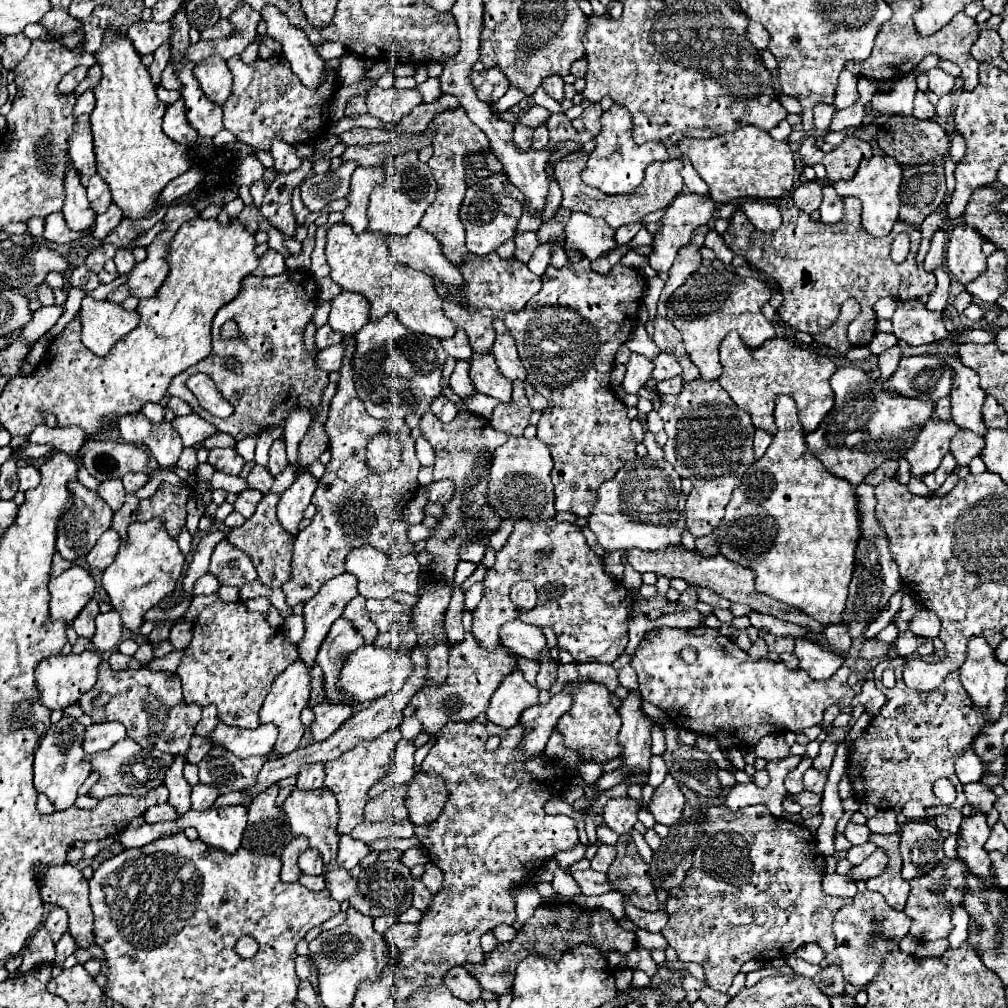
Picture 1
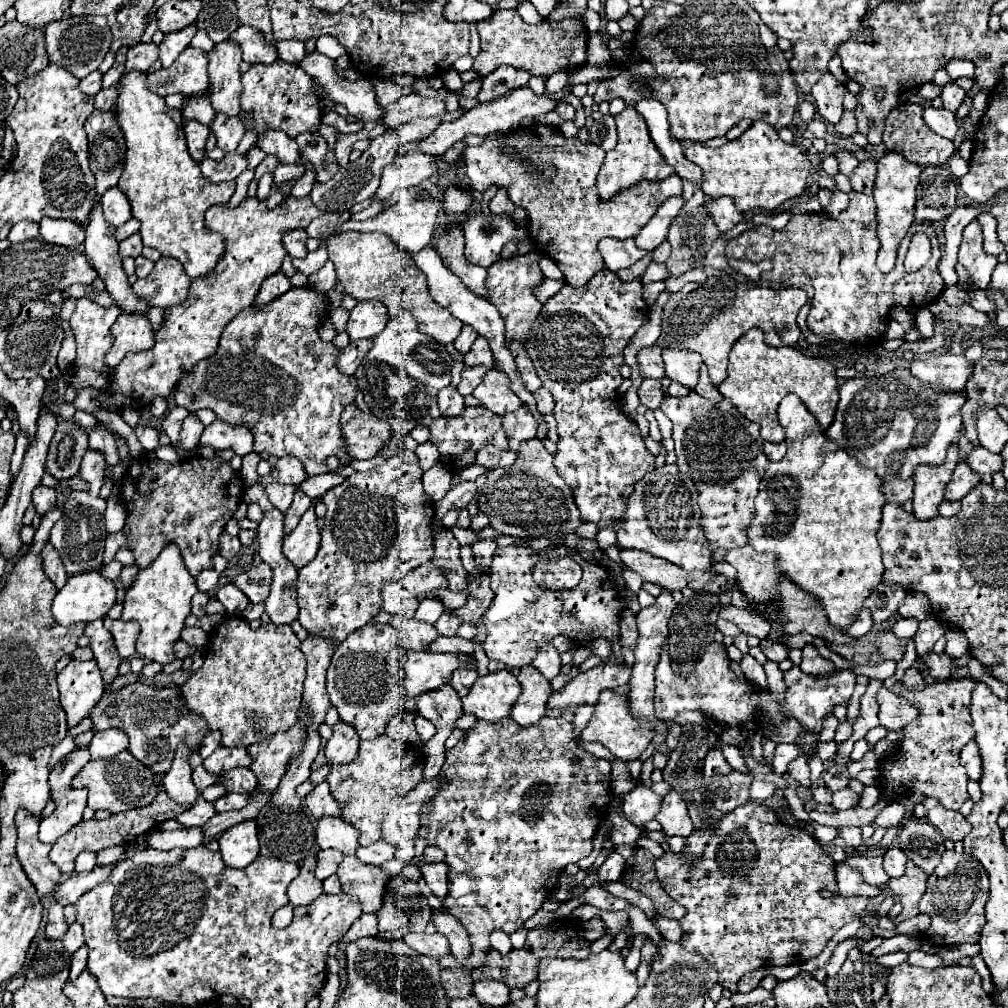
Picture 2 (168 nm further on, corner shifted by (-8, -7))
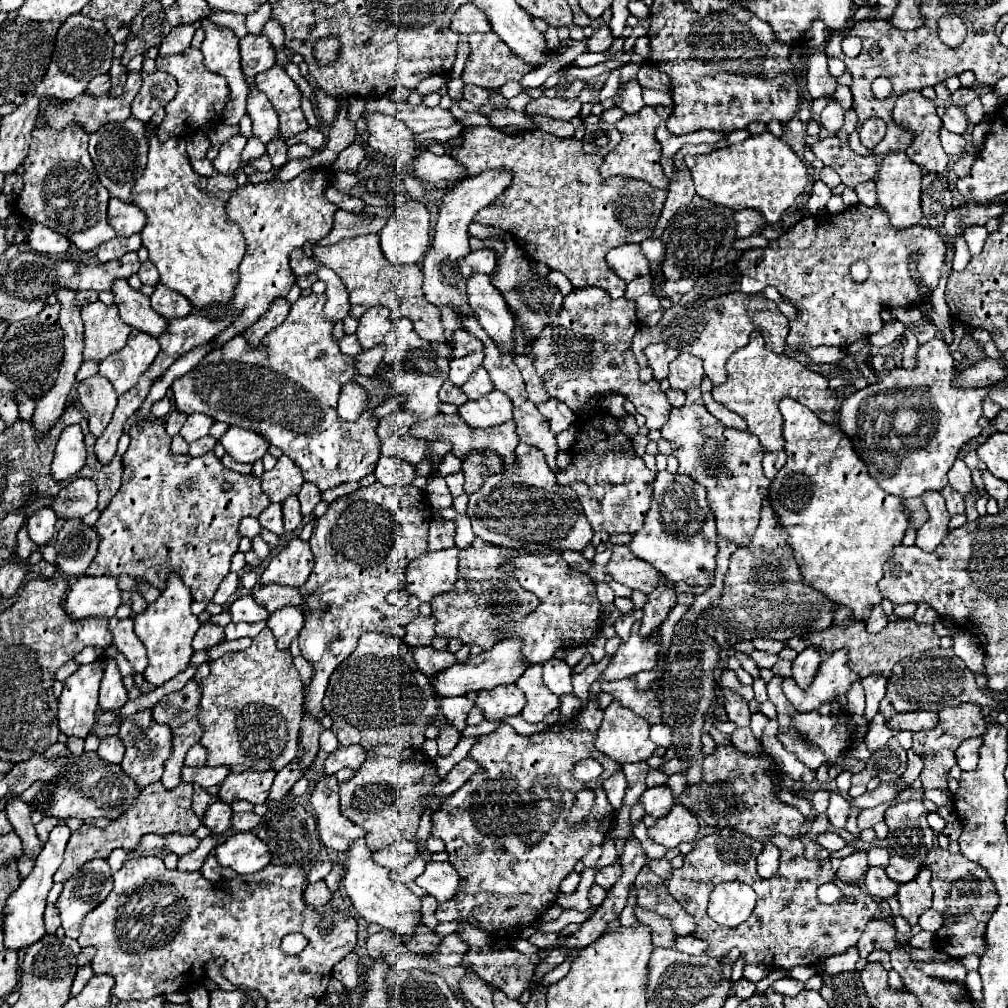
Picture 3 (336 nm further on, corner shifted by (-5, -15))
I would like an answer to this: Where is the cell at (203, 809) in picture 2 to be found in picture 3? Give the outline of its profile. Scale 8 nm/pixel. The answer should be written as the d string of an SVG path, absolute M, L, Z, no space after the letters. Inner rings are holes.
M218 800L206 808L204 818L202 818L202 826L212 830L214 834L222 834L224 830L230 828L230 816L232 816L230 806L226 802Z

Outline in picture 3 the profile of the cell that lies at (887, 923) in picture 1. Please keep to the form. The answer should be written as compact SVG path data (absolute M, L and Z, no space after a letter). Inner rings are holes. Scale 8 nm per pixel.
M926 910L926 912L920 916L918 924L920 924L922 930L936 932L936 930L942 926L942 914L940 914L940 912L934 912L934 910Z

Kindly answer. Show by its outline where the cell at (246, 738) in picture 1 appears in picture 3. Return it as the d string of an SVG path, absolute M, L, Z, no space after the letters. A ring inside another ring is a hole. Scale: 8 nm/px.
M184 766L182 768L182 780L184 782L196 782L200 784L202 788L210 788L210 786L216 786L216 784L222 784L224 778L228 776L230 768L226 766L202 766L202 768L190 768L190 766Z

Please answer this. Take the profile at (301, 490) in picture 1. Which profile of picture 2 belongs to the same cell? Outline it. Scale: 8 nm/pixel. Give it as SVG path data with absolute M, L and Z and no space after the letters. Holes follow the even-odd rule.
M311 506L301 516L301 522L297 524L297 528L283 536L283 552L299 570L315 558L319 550L319 540L321 540L321 534L317 528L317 516L315 516L315 508Z

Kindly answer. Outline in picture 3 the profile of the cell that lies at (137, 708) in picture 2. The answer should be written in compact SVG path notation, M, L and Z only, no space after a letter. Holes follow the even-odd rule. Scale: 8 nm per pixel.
M150 710L136 712L132 716L126 716L120 720L118 738L126 746L126 754L122 760L122 770L134 778L138 788L144 788L152 782L158 782L164 772L164 762L170 758L172 752L172 728L168 724L158 724Z

